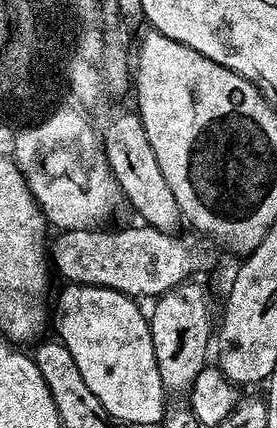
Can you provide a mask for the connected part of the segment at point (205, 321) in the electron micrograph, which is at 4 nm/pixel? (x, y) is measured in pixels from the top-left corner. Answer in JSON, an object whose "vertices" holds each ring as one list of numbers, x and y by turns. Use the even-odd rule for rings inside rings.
{"vertices":[[197,282,177,284,169,292,156,297,153,313,148,313,149,329,151,330,151,342,155,346,155,362,159,366,159,374,163,378,163,386,166,393,184,397,192,388,195,378,207,367,205,355,210,355,211,341,215,336,215,312,209,309,209,292]]}

